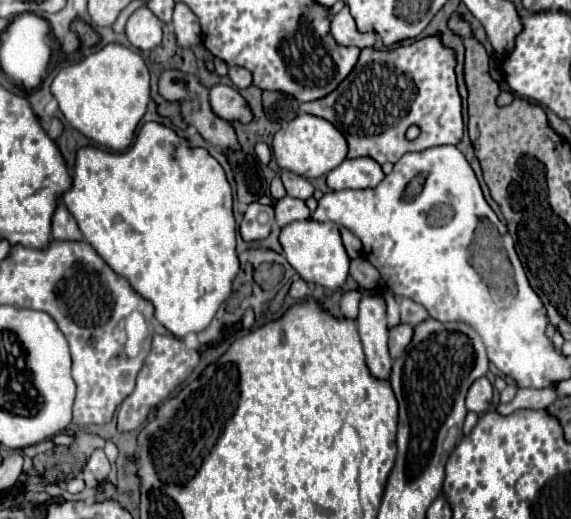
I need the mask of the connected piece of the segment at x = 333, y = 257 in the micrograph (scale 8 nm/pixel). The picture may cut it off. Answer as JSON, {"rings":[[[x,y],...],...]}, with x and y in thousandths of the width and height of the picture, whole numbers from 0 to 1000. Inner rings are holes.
{"rings":[[[539,422],[515,426],[494,441],[490,468],[497,476],[497,491],[504,507],[522,522],[522,530],[532,541],[564,549],[571,557],[592,557],[606,541],[613,495],[606,491],[606,480],[595,457],[595,437],[588,430],[581,426],[557,430],[557,426],[539,426]]]}

